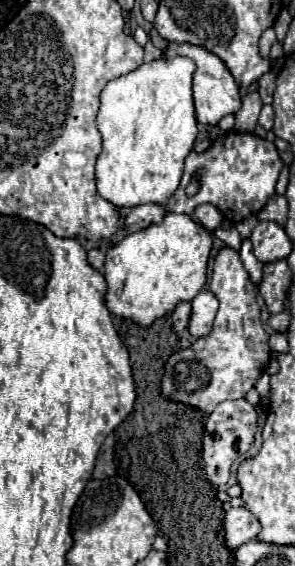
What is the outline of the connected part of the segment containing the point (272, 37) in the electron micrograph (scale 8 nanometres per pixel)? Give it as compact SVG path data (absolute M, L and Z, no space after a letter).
M269 28L263 32L259 40L259 51L263 58L268 58L270 48L275 41L277 39L273 28Z

